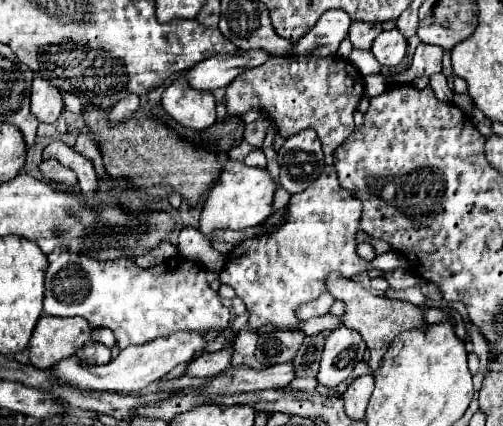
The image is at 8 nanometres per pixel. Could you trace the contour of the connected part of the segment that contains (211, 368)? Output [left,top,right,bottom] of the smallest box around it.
[187,346,235,378]

